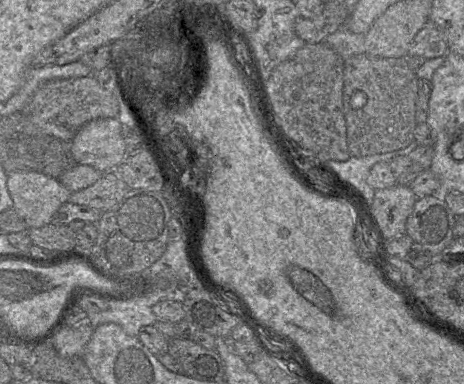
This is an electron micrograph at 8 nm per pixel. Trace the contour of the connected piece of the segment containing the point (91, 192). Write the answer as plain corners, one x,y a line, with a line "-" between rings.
110,171
102,173
101,177
87,188
73,192
69,202
105,213
118,205
129,190
129,186
117,173

